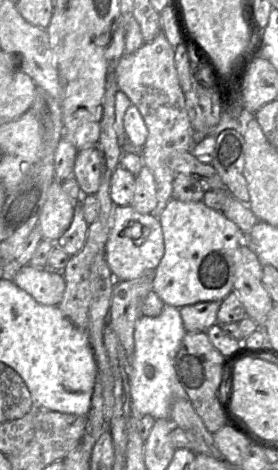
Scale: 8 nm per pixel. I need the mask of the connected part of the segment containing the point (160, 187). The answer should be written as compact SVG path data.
M160 32L153 41L145 42L136 52L130 55L124 53L115 71L119 90L137 107L148 129L140 156L155 180L157 206L151 213L158 217L172 198L175 173L169 167L170 156L175 152L190 151L193 146L185 96L175 67L175 47Z

